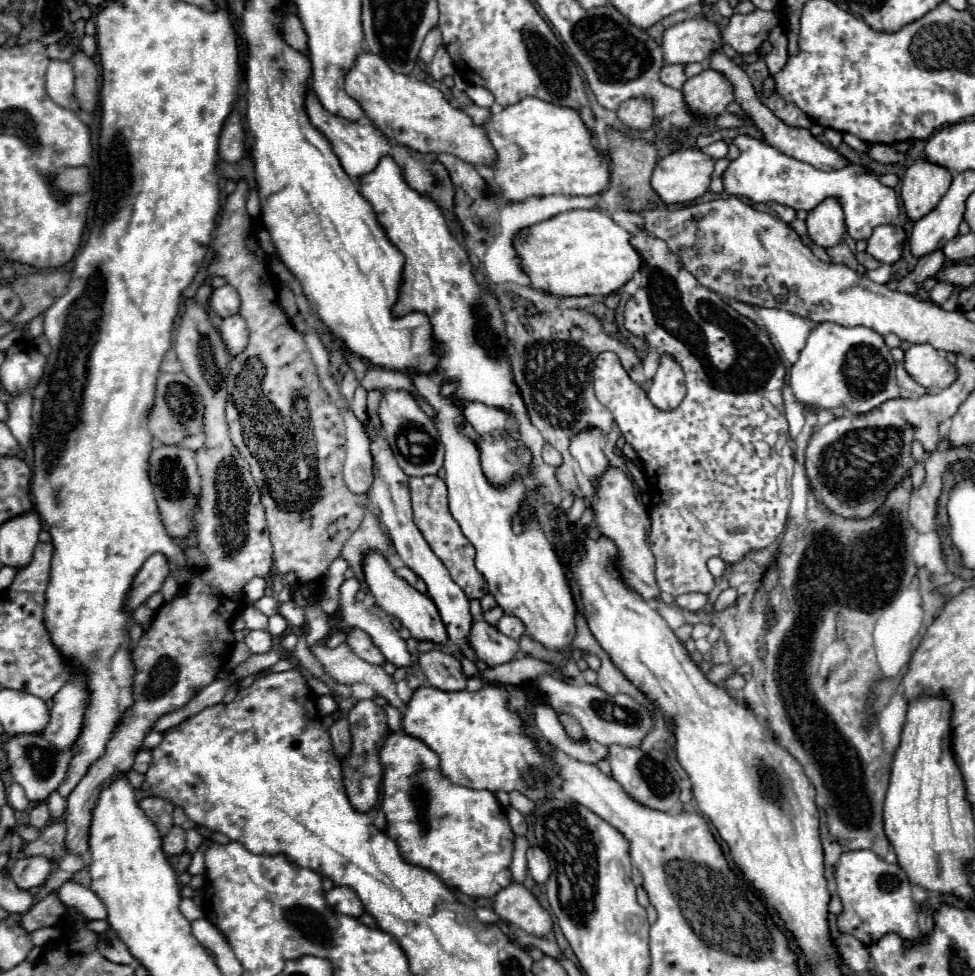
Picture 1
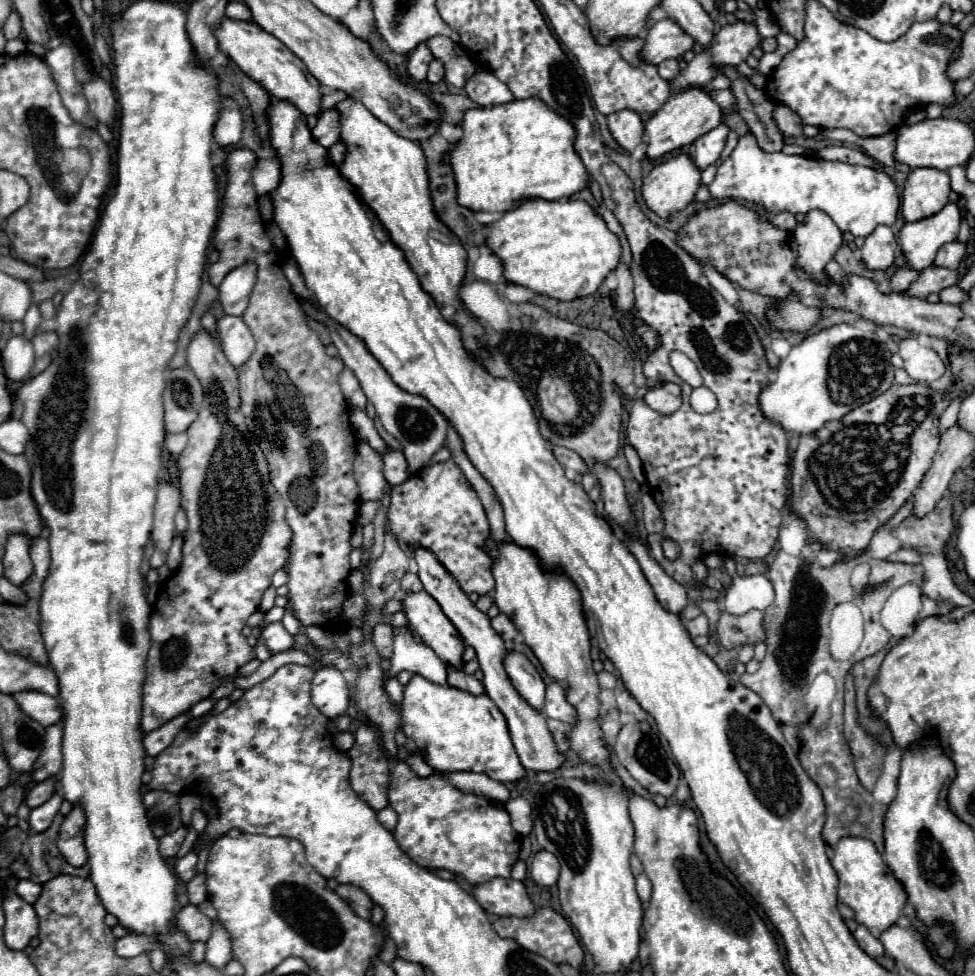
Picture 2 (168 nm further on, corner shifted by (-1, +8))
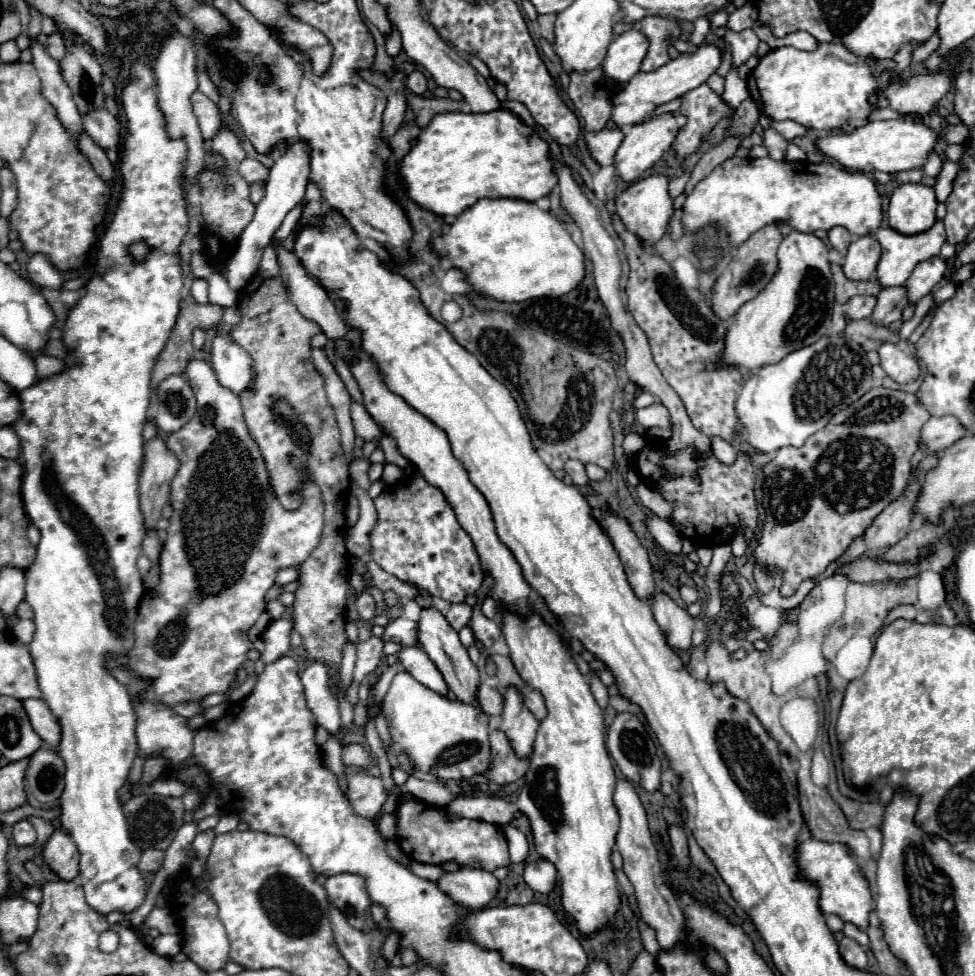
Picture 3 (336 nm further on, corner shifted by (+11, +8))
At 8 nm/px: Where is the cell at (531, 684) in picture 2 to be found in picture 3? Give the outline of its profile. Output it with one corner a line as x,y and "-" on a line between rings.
507,686
503,696
505,708
501,730
509,736
517,756
527,756
533,750
539,720
533,716
533,712
529,712
529,708
525,708
525,704
521,704
521,690
517,686

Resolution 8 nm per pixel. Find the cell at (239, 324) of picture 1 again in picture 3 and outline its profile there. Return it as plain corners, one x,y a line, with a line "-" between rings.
219,326
213,336
211,366
217,374
217,380
235,394
249,388
253,380
251,356
229,334
225,334
223,326

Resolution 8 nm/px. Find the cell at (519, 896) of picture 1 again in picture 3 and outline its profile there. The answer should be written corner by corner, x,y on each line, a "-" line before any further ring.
459,868
437,880
439,888
469,910
485,908
499,890
499,880
481,868

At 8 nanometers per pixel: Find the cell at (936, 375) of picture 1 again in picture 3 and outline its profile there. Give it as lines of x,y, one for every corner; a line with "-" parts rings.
891,342
881,344
879,356
881,356
881,366
885,368
887,376
891,376
899,384
913,382
921,374
917,360
909,356
899,344
891,344

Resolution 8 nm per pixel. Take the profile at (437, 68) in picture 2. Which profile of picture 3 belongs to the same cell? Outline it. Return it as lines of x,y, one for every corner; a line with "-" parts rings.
419,70
411,72
409,78
407,78
407,88
415,94
423,94
427,90
427,80
425,80
423,72
419,72

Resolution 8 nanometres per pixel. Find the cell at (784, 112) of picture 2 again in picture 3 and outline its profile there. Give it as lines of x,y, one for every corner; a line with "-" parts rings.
761,114
759,116
759,126
763,128
763,140
765,140
765,148
769,150
769,156
773,160
783,160
787,140
777,130
773,130
773,120
769,120
769,116

